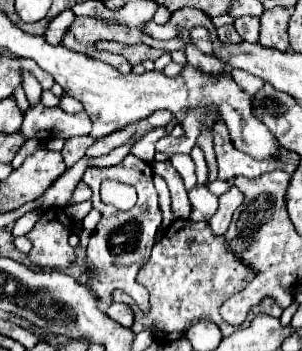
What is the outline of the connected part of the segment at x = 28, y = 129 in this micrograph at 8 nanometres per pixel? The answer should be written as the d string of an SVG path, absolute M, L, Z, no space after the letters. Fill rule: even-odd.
M41 103L29 105L25 111L25 121L21 127L21 133L27 139L37 141L51 141L55 137L75 137L75 135L89 135L91 133L91 119L69 115L63 109L51 109Z

